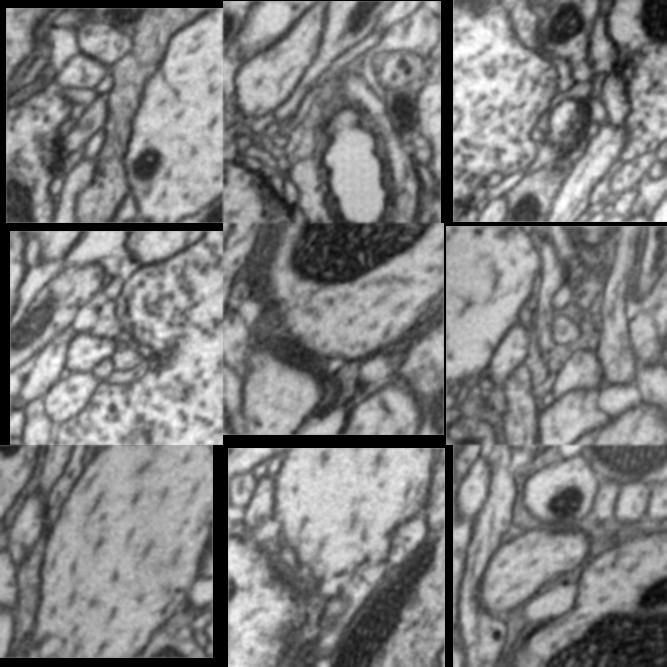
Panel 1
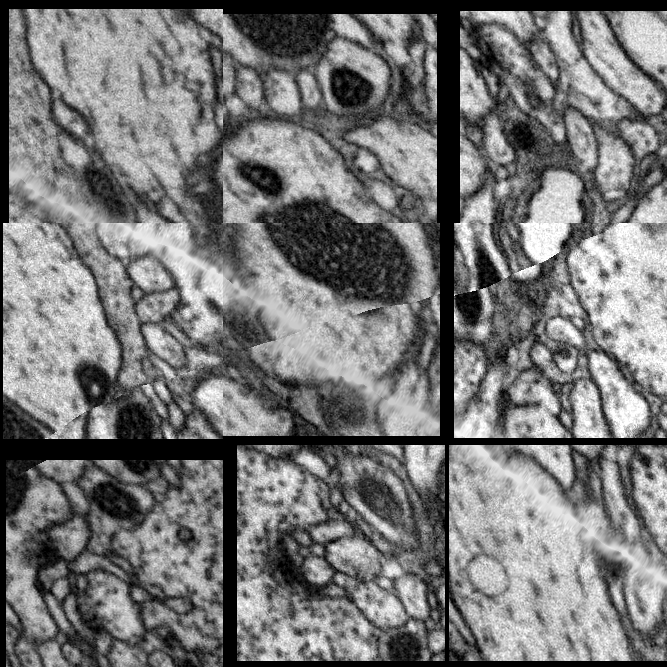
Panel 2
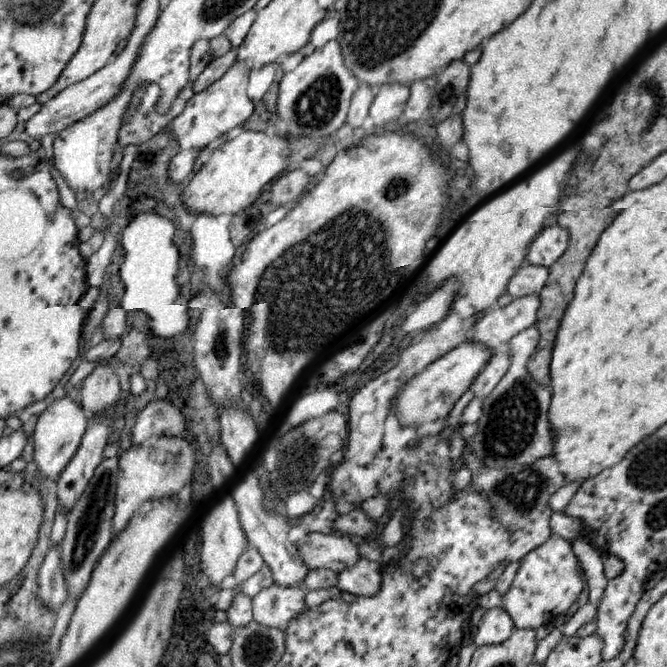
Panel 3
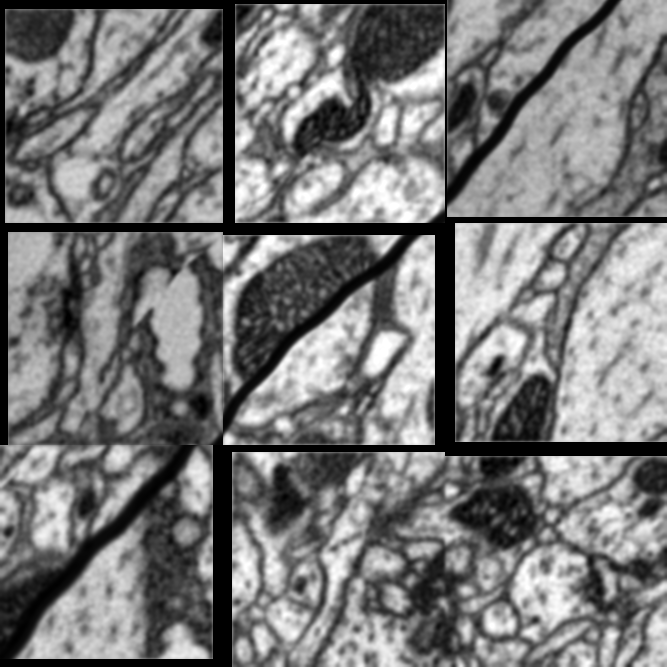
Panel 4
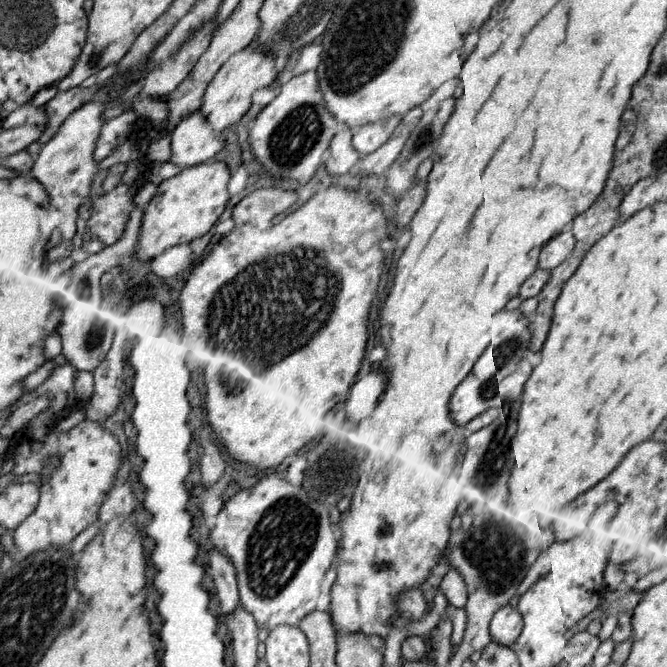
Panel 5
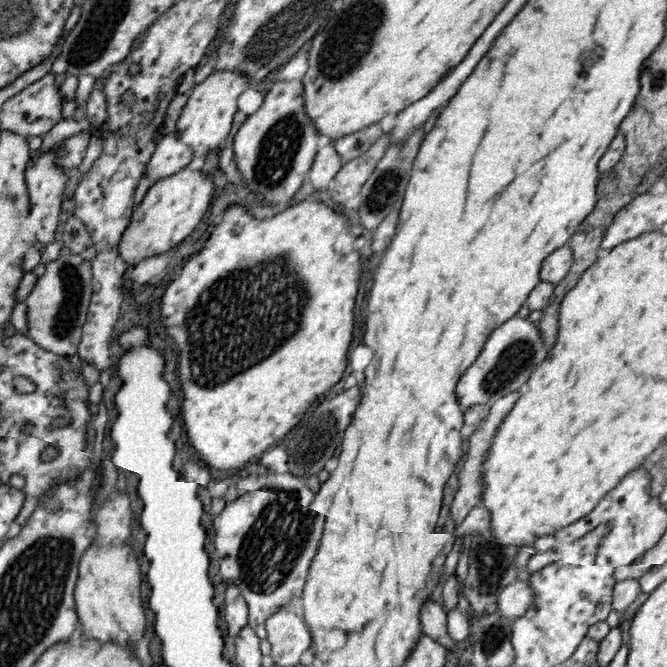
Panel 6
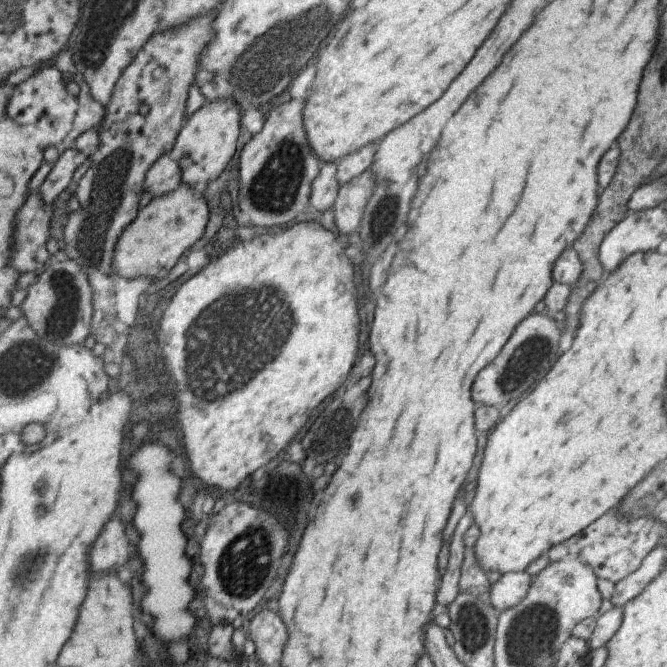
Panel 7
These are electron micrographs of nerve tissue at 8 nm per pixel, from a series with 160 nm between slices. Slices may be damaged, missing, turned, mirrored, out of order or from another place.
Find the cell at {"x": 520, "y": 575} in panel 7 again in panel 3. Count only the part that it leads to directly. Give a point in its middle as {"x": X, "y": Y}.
{"x": 496, "y": 625}

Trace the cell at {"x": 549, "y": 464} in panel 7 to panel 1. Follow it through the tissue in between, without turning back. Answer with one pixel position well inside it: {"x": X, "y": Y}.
{"x": 222, "y": 106}

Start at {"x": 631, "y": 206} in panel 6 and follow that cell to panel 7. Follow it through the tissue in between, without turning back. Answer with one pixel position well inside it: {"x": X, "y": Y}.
{"x": 641, "y": 231}

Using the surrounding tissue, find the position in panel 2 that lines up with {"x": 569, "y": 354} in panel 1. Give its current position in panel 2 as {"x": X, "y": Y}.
{"x": 546, "y": 354}

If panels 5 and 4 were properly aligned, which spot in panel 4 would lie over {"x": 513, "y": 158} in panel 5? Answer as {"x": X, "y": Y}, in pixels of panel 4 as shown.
{"x": 521, "y": 146}

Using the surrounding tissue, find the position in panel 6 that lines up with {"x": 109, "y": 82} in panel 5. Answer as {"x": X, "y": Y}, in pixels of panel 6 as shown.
{"x": 105, "y": 72}

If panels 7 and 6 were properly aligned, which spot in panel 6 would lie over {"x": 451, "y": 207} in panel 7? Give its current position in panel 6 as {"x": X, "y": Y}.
{"x": 441, "y": 205}

